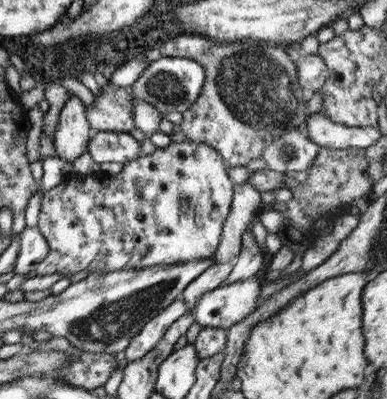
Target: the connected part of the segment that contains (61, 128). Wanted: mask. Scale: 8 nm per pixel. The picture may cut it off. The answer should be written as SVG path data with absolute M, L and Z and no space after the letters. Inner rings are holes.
M70 93L60 110L52 143L58 158L72 163L85 151L91 131L85 116L85 106Z

